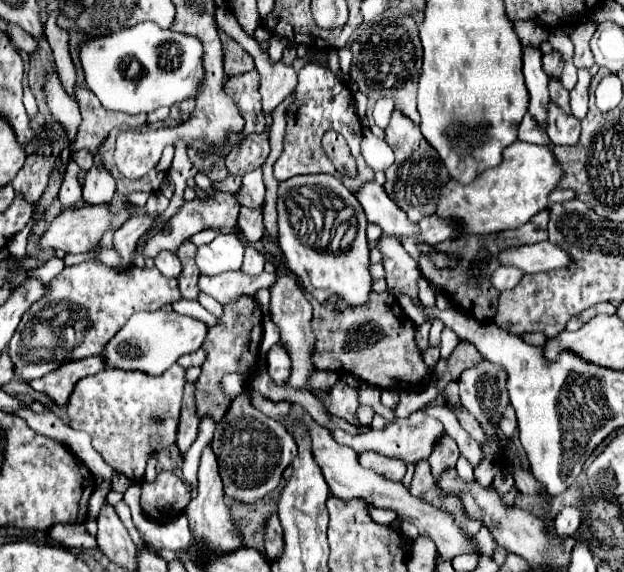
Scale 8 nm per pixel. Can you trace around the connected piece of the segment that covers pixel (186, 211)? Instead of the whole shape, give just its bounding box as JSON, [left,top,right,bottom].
[145,193,239,257]

